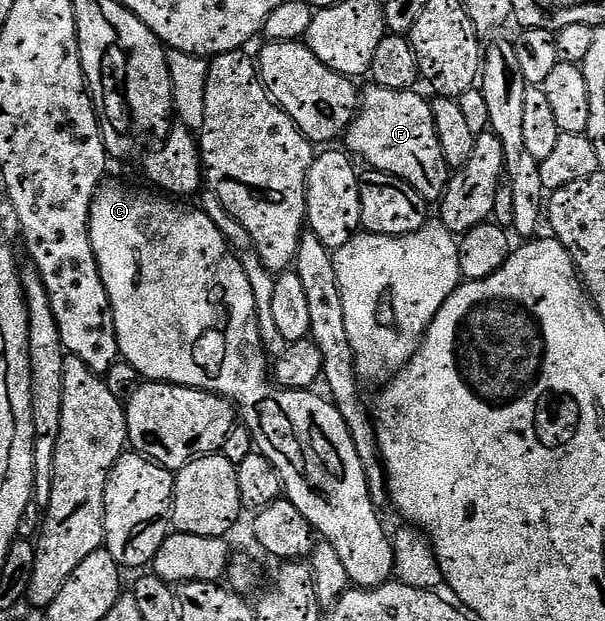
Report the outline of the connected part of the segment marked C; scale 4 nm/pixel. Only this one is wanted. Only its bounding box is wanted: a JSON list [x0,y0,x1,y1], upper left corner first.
[89,182,395,589]

